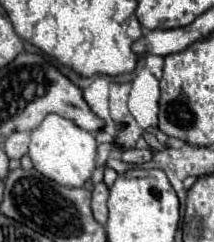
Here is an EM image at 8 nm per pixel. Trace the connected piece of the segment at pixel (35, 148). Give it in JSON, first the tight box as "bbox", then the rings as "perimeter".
{"bbox":[28,114,96,186],"perimeter":[[[48,114],[42,124],[32,130],[28,154],[32,158],[34,168],[46,178],[58,182],[60,186],[84,186],[84,182],[90,180],[92,170],[96,168],[96,140],[92,132],[78,128],[72,120],[66,120],[58,114]]]}

